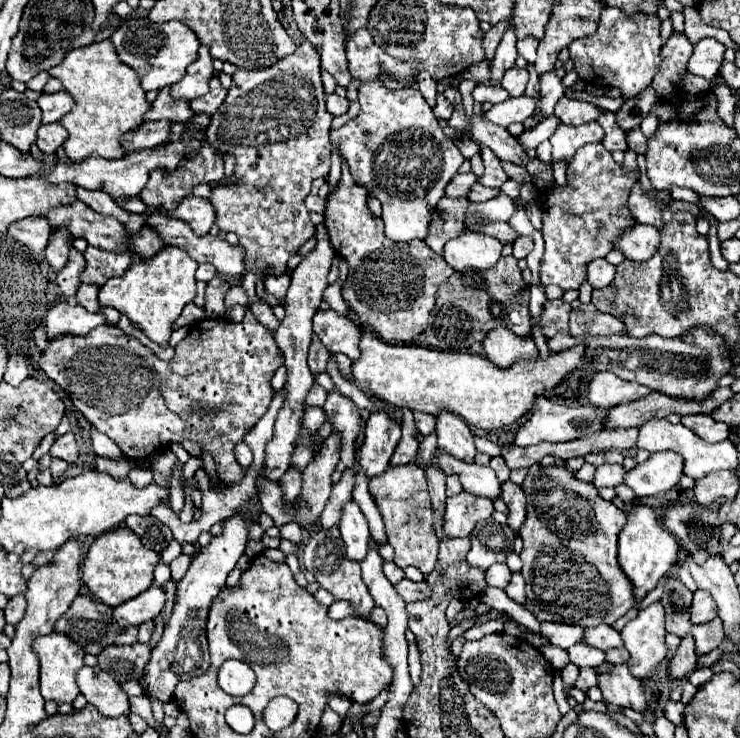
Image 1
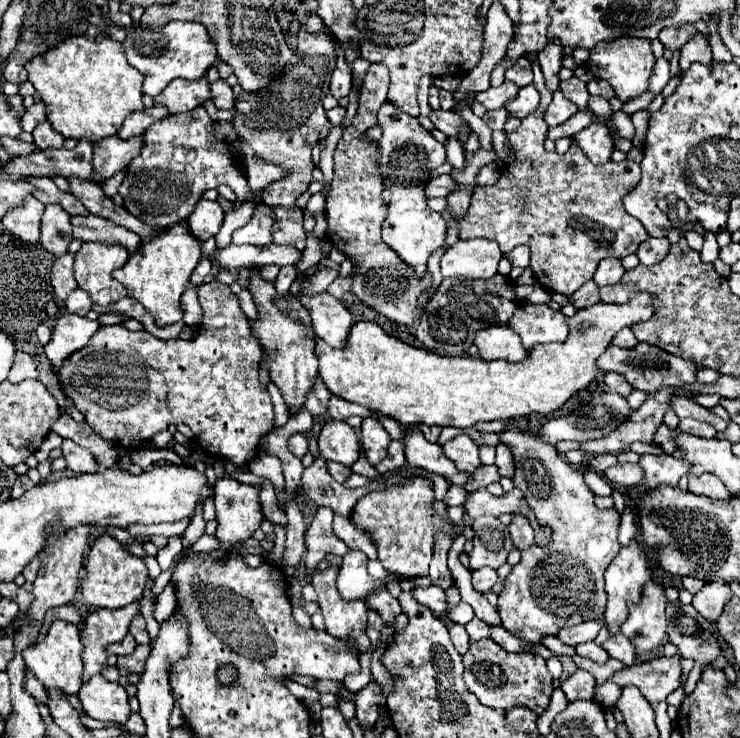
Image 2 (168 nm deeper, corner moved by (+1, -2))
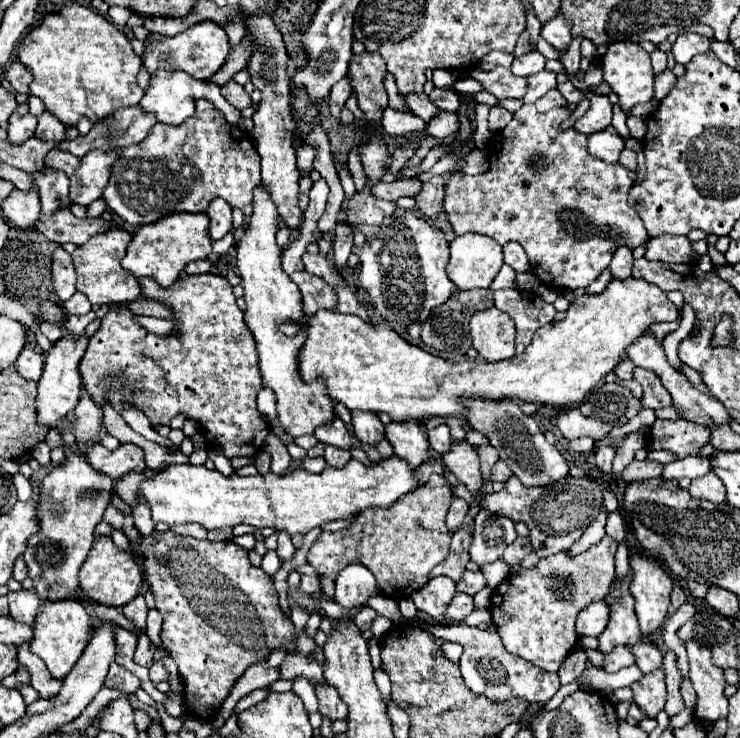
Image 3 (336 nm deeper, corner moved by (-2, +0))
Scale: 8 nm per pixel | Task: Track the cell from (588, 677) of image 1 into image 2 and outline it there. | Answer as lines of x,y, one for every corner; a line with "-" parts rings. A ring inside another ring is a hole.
607,682
607,684
601,684
597,686
597,694
595,694
595,700
599,700
605,708
609,708
611,704
615,704
621,696
621,688
613,682

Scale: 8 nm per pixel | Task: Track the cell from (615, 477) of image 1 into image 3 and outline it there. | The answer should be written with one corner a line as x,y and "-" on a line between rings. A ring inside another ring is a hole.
634,460
626,470
620,474
626,482
636,482
636,480
648,480
648,478
658,478
662,474
662,464
660,462
650,462
650,460

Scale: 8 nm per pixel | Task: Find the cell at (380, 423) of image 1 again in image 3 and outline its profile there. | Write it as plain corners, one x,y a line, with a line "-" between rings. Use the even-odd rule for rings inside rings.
352,412
352,424
354,424
354,434
362,444
376,446
384,438
384,424
378,420
374,412

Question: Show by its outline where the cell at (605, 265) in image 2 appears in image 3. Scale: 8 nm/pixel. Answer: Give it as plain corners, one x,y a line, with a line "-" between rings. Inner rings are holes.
624,246
624,248
618,248
618,250
614,252
614,258
612,258
608,270
612,272
612,278
616,278
616,280
624,280
624,278
630,276
630,272
632,272
632,264
634,264
632,252

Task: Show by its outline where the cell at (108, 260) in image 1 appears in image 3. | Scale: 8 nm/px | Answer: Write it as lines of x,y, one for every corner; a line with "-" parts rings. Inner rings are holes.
112,228
104,234
90,238
86,244
74,250
72,258
74,258
74,266
78,274
78,290
84,292
94,306
110,304
110,302
124,304
124,302
134,302
140,298
142,290
140,290
138,280
120,266
130,240
132,240
132,234
128,234
122,228

